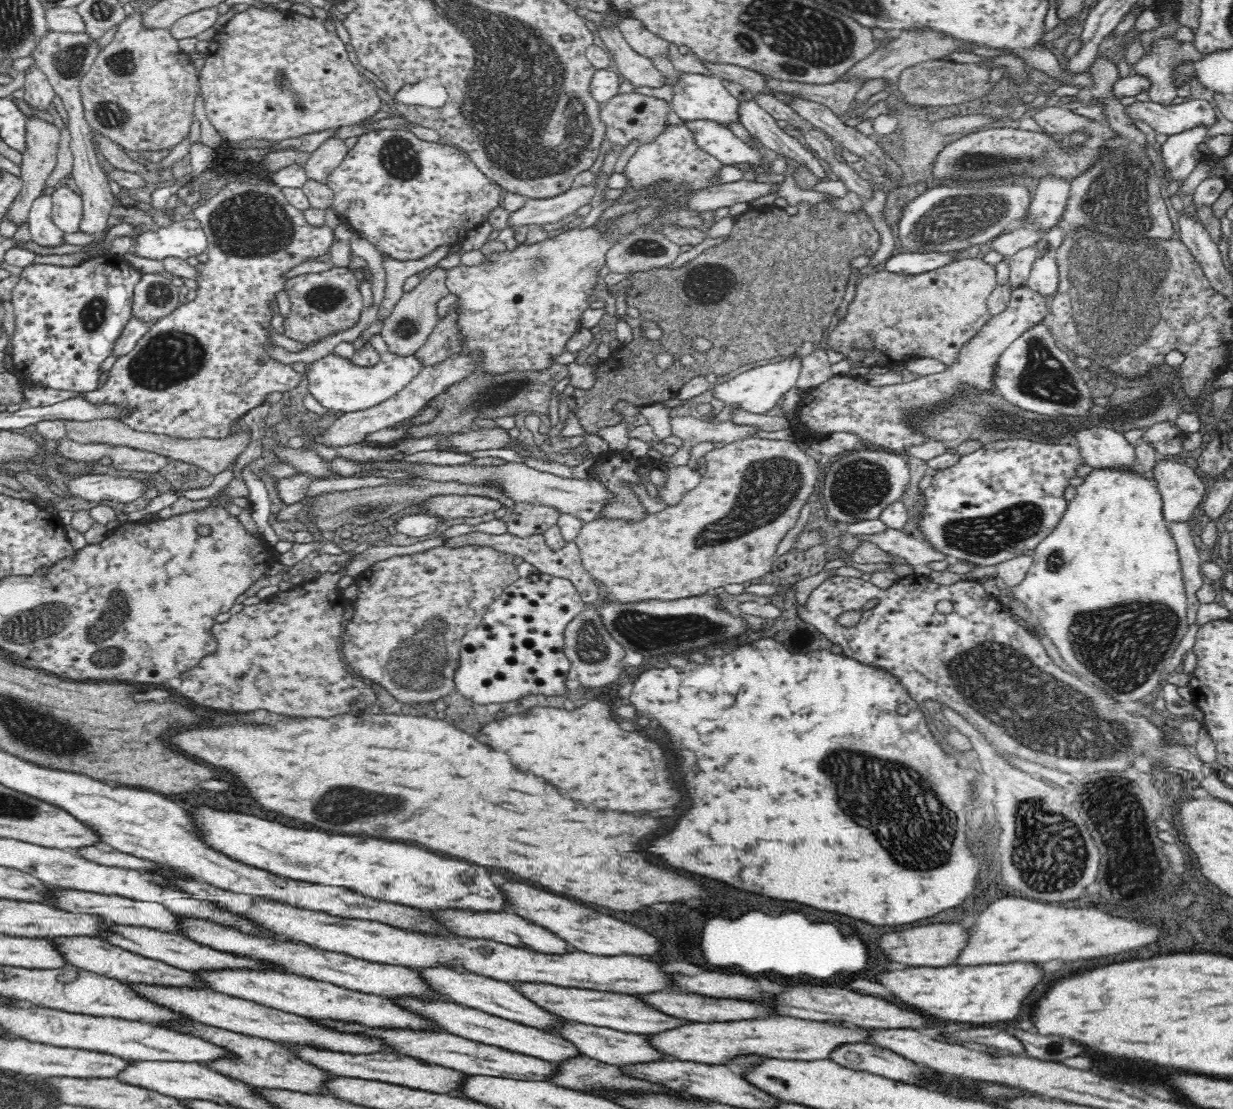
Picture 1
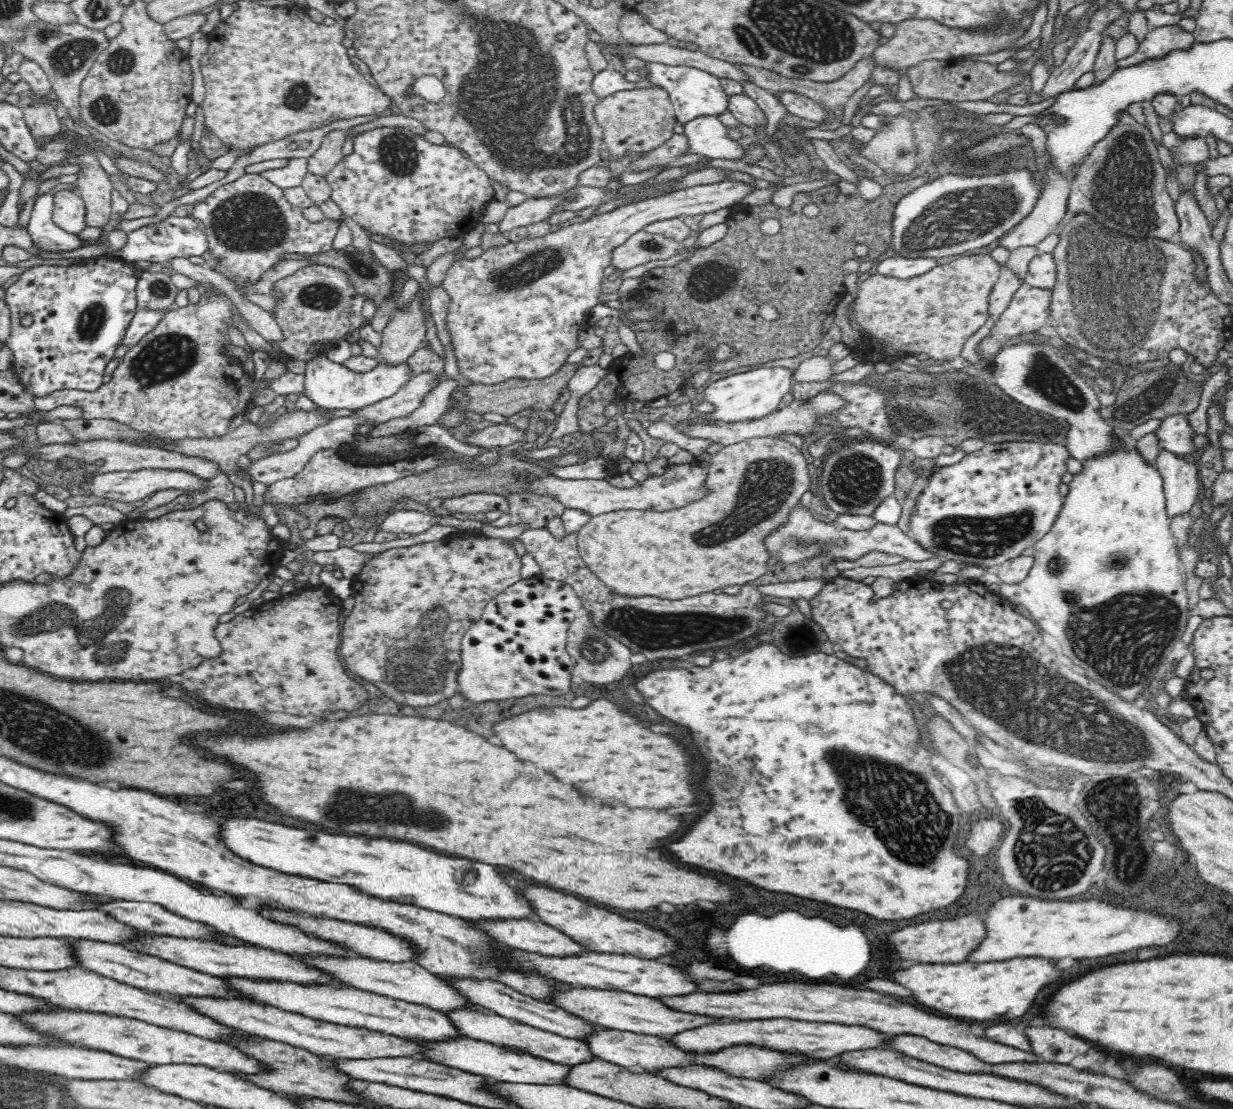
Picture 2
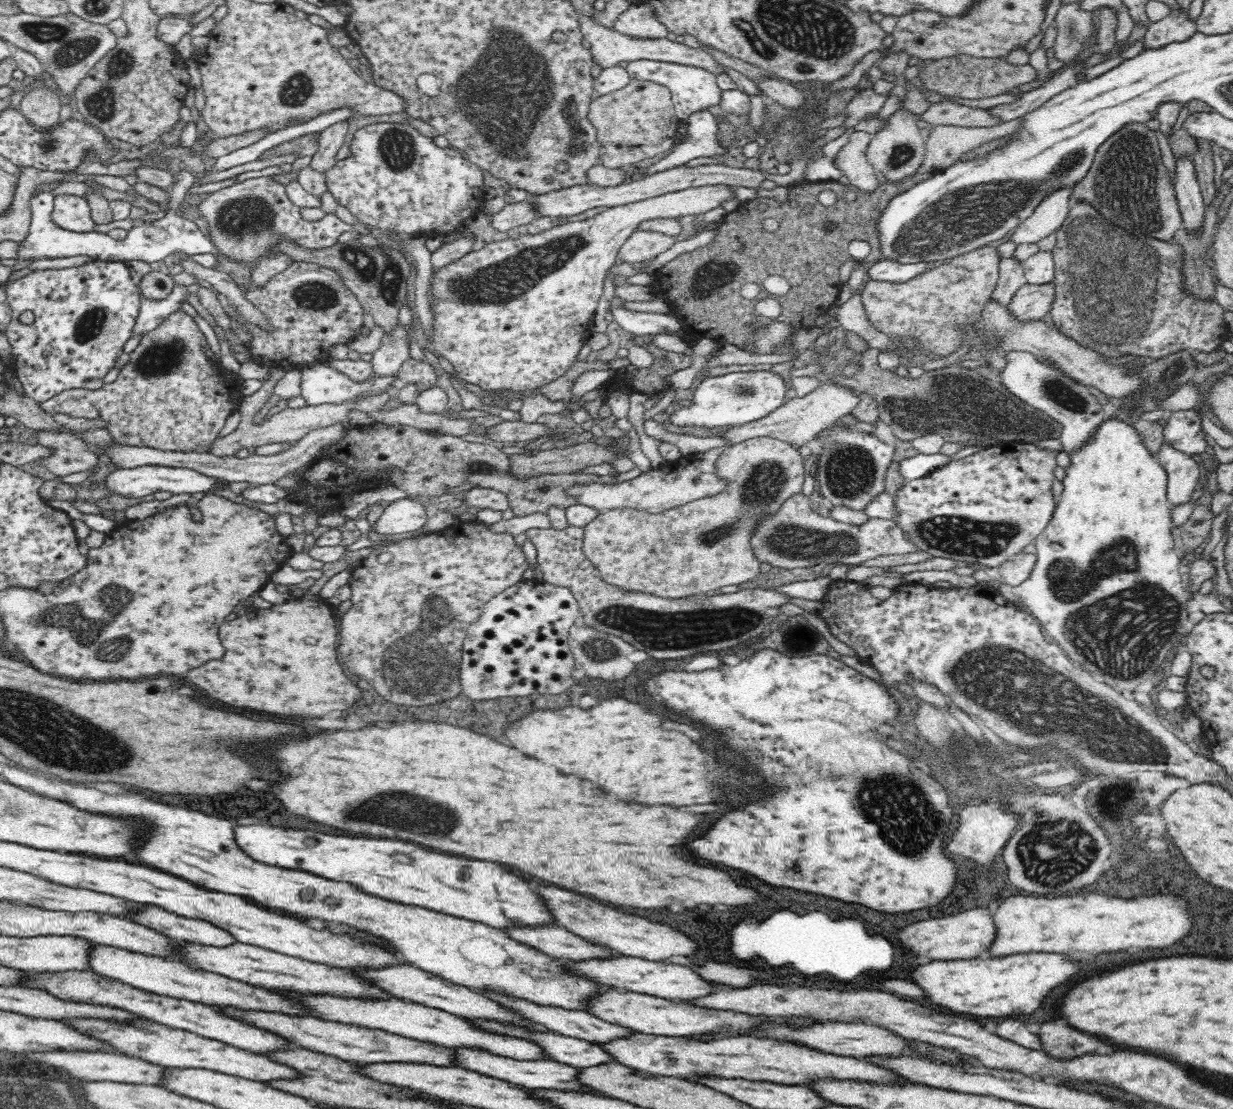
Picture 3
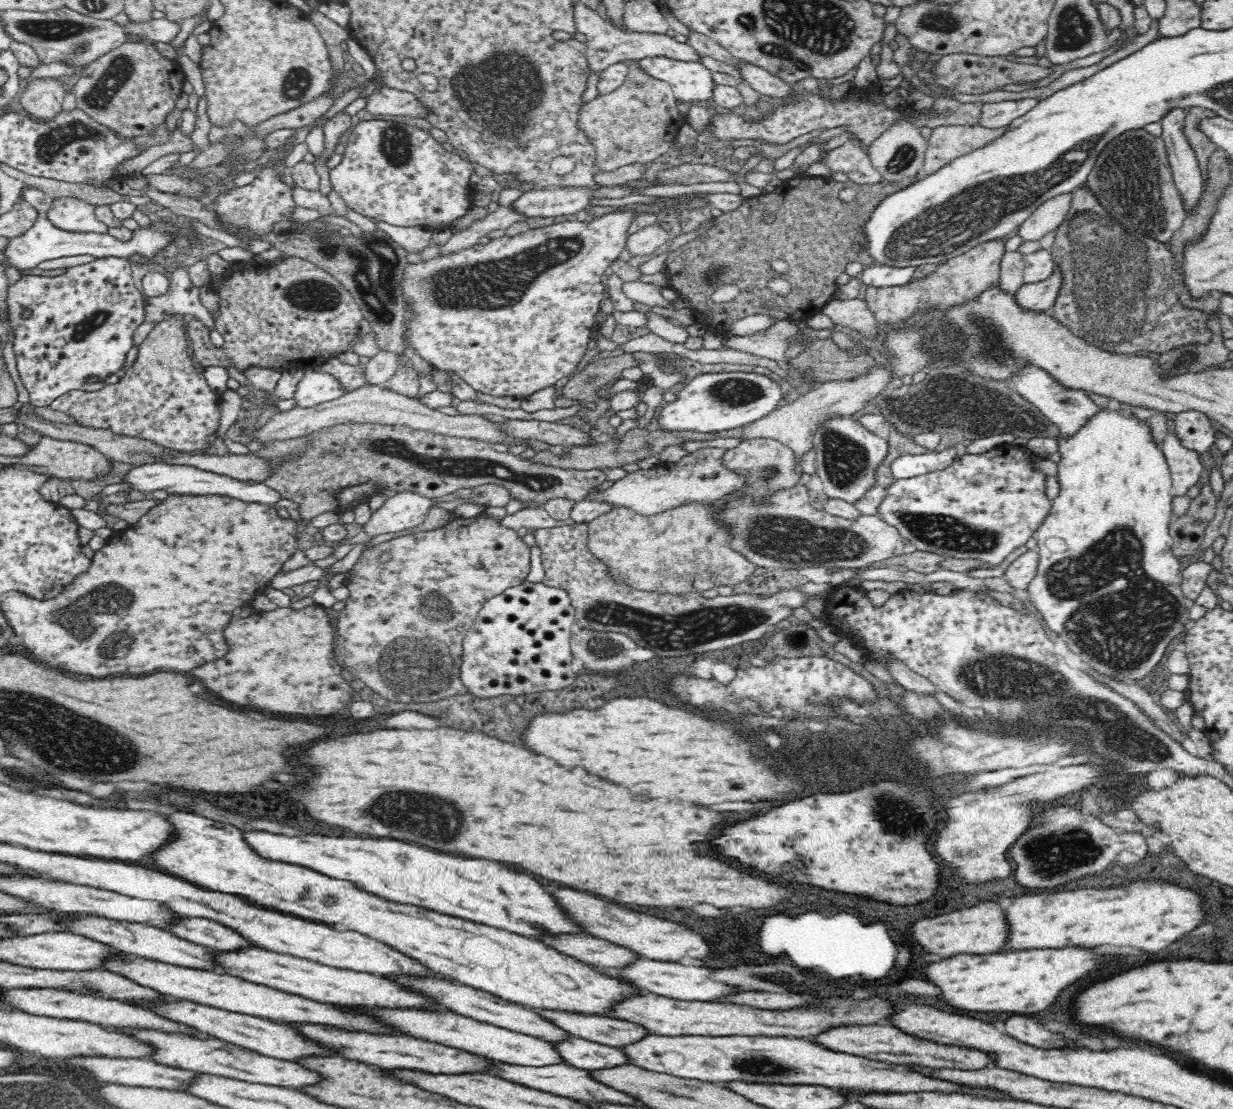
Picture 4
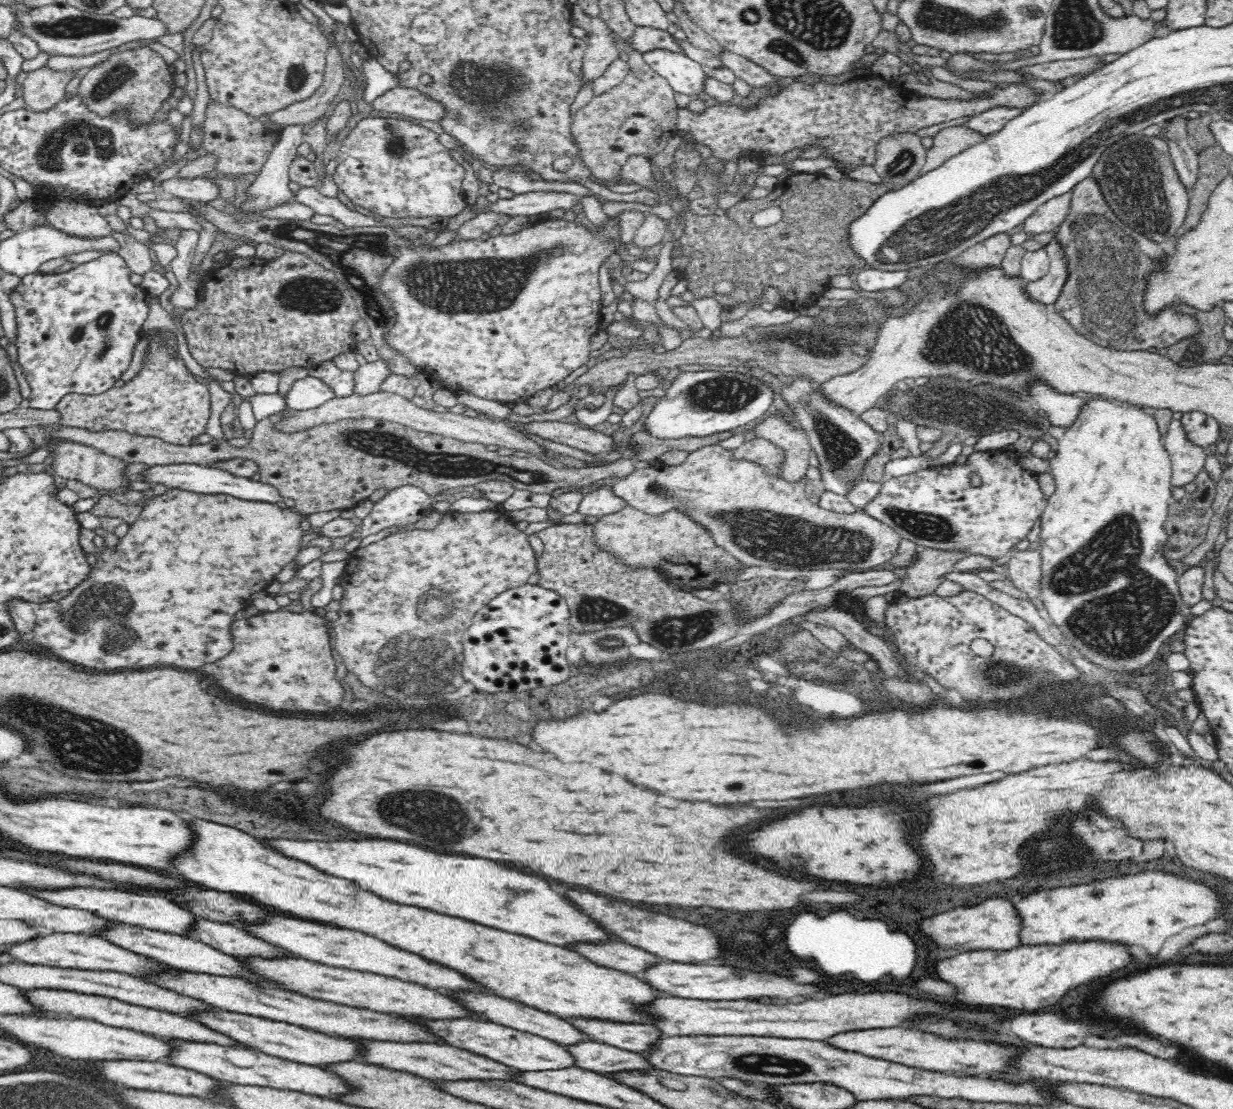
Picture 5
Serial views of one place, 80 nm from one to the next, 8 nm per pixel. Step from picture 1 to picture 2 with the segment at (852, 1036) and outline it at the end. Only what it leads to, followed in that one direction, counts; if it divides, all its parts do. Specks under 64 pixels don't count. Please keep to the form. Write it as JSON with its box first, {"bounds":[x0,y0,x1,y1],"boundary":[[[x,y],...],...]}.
{"bounds":[672,1018,888,1059],"boundary":[[[788,1018],[710,1024],[710,1026],[678,1033],[672,1038],[672,1042],[682,1050],[689,1050],[689,1052],[706,1052],[706,1050],[716,1052],[716,1050],[722,1050],[732,1044],[755,1044],[785,1054],[801,1052],[811,1058],[830,1059],[854,1050],[888,1048],[888,1036],[878,1030],[866,1028],[866,1026],[842,1026],[842,1024],[832,1024],[832,1022],[800,1022],[800,1020],[796,1022],[796,1020],[788,1020]]]}

